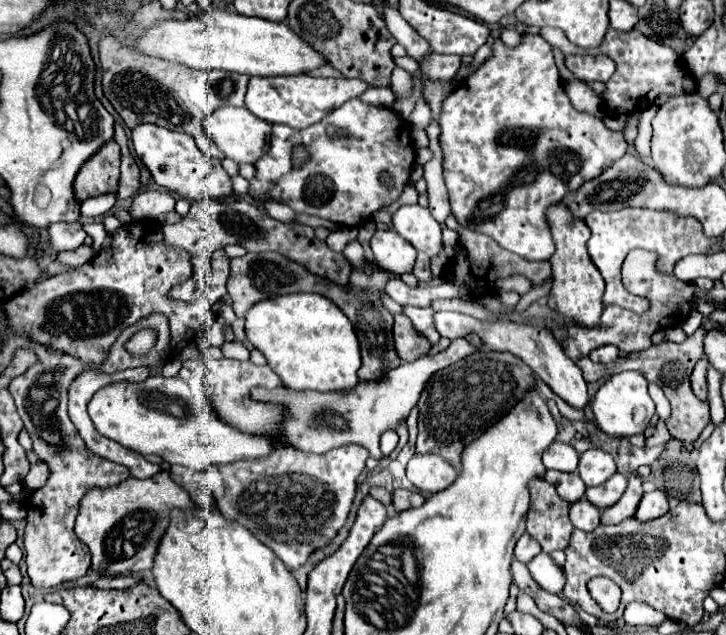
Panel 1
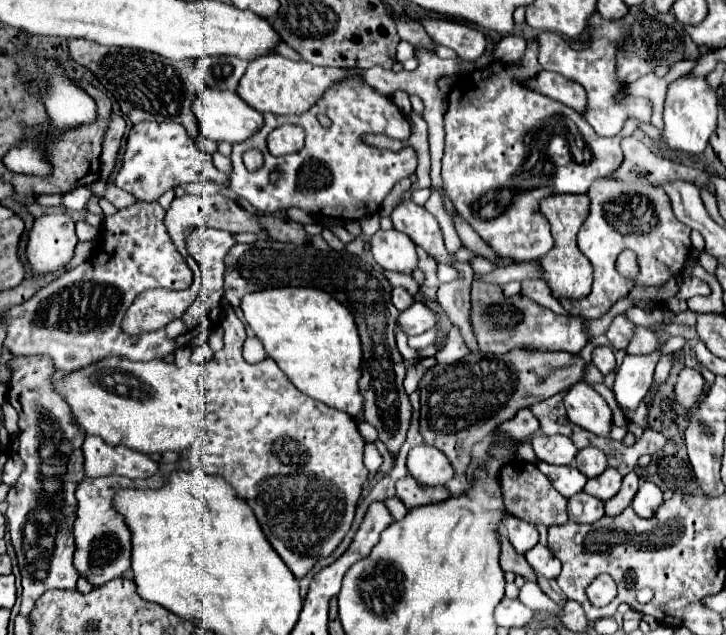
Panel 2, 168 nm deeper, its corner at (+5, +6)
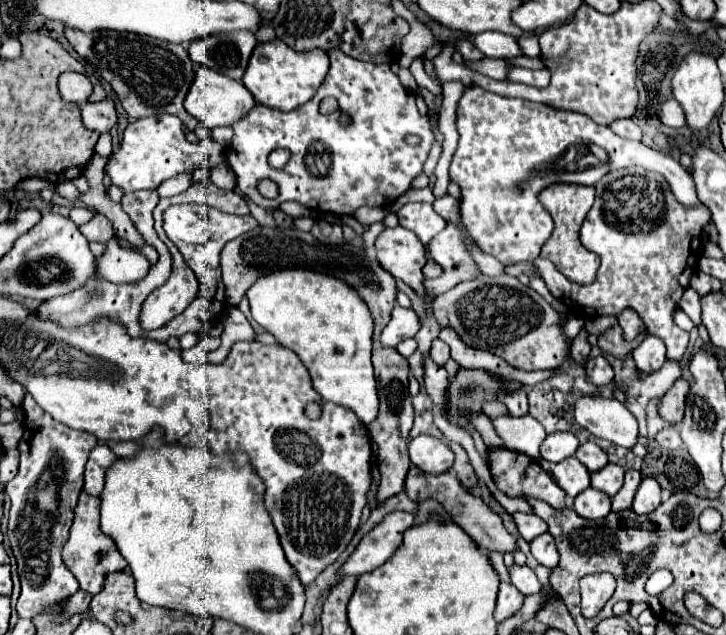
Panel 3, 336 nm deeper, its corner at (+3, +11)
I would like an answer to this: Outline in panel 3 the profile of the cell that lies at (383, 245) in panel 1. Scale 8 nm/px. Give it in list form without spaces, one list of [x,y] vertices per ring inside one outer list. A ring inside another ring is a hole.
[[[404,227],[386,229],[376,239],[378,263],[392,273],[392,277],[402,279],[418,297],[426,299],[422,267],[426,265],[426,247],[422,241]]]

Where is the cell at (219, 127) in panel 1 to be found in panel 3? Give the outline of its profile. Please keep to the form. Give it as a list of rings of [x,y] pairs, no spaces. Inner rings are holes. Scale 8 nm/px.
[[[200,67],[196,71],[196,79],[194,79],[194,83],[192,83],[190,91],[188,91],[188,97],[184,99],[184,109],[190,115],[194,115],[198,121],[202,121],[208,129],[236,123],[254,105],[256,105],[256,101],[254,101],[252,93],[240,81],[224,77],[224,75],[216,73],[214,69],[208,69],[208,67]]]

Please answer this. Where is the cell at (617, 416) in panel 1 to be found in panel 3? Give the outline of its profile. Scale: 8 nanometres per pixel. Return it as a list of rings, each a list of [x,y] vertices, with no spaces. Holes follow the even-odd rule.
[[[648,335],[632,353],[636,369],[642,373],[658,371],[666,361],[666,345],[660,343],[660,337]]]

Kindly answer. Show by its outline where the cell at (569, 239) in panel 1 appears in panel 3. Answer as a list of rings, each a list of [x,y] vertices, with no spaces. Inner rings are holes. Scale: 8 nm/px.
[[[556,183],[546,187],[540,195],[538,195],[540,203],[544,205],[544,209],[552,215],[556,227],[554,233],[550,235],[550,239],[544,243],[544,249],[540,253],[540,257],[550,259],[560,273],[564,273],[570,281],[576,283],[590,283],[596,277],[596,269],[598,269],[598,257],[588,251],[582,243],[580,243],[580,227],[582,221],[588,213],[588,209],[594,203],[594,187],[586,187],[586,185],[568,185],[568,183]]]

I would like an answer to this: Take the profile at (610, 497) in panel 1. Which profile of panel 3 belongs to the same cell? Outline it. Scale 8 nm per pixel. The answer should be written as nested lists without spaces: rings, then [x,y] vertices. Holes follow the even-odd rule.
[[[608,463],[604,469],[592,473],[592,487],[614,497],[624,483],[624,469],[616,463]]]

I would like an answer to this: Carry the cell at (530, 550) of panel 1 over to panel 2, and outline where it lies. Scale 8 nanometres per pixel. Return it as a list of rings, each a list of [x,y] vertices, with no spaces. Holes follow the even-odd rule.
[[[508,516],[504,520],[504,528],[506,528],[510,544],[514,546],[514,550],[518,554],[526,554],[534,544],[538,544],[538,530],[536,530],[536,526],[528,524],[528,522],[520,520],[520,518]]]

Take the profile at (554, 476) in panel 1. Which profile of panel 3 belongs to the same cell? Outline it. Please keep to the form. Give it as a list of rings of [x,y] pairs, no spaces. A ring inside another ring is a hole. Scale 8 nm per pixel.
[[[568,457],[560,463],[540,459],[540,465],[570,497],[576,497],[590,485],[590,471],[576,457]]]

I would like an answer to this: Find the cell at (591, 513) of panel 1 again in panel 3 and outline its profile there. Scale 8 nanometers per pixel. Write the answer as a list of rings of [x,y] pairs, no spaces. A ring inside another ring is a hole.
[[[584,489],[574,497],[574,511],[586,519],[602,519],[610,513],[610,497],[598,489]]]

